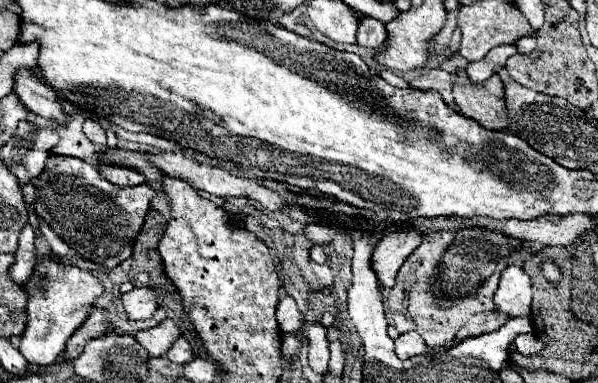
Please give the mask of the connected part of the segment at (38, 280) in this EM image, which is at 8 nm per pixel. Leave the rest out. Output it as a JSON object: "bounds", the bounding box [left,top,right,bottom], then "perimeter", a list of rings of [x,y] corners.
{"bounds":[19,258,103,366],"perimeter":[[[49,258],[37,264],[33,276],[23,288],[29,294],[29,302],[27,302],[29,320],[21,336],[19,352],[25,356],[29,364],[35,364],[35,366],[55,364],[57,358],[63,354],[63,348],[69,336],[89,316],[93,300],[103,292],[103,286],[91,272],[79,270],[77,266],[65,266],[59,260]]]}

